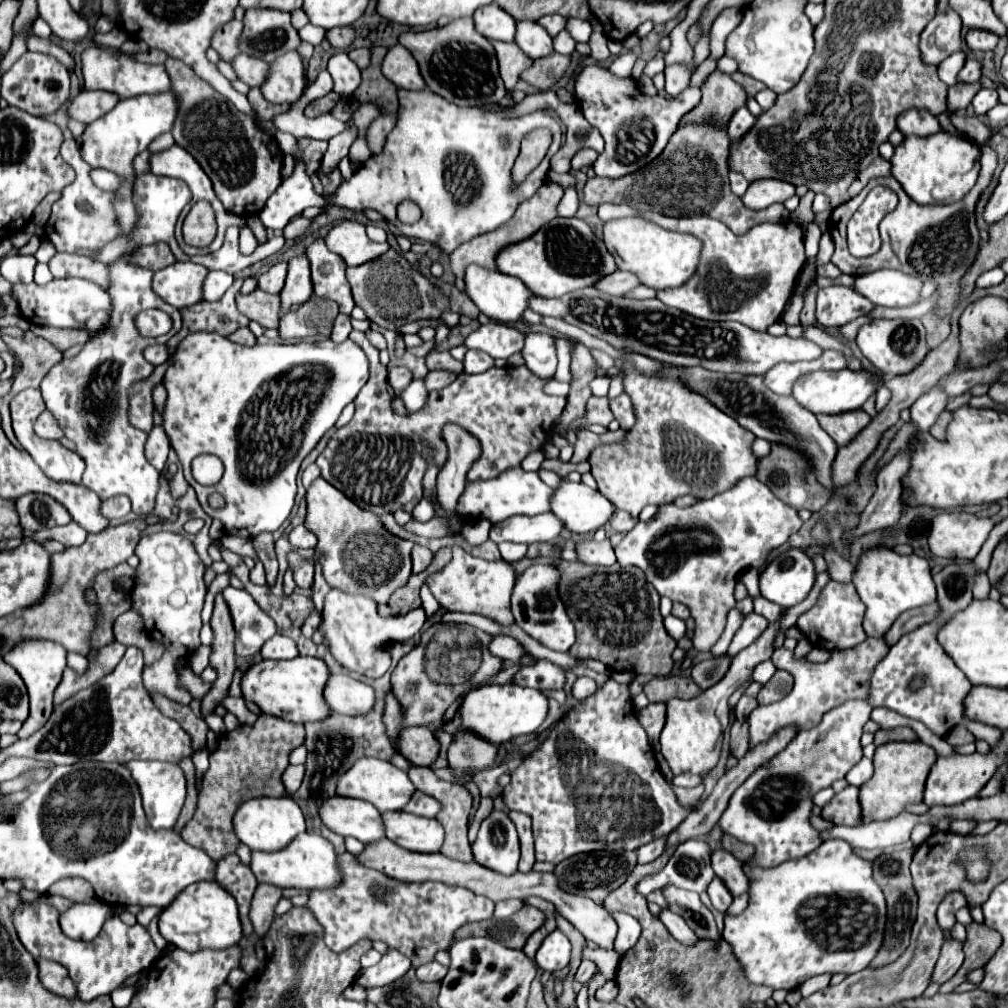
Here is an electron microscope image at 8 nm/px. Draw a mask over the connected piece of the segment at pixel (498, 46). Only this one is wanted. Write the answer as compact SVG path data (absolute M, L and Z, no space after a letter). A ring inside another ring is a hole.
M493 41L493 47L497 51L499 71L501 71L501 77L505 81L505 87L507 87L507 91L513 91L521 73L533 65L533 59L529 59L515 43Z

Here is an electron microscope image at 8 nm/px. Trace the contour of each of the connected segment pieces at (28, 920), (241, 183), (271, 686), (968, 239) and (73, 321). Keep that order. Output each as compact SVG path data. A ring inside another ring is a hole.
M43 899L21 903L13 915L13 925L23 947L33 955L33 959L49 959L65 965L71 979L79 987L79 999L91 1001L99 995L109 995L119 983L127 977L133 977L143 967L151 965L151 959L157 959L161 951L155 947L147 927L135 923L125 925L119 917L107 919L101 933L93 941L73 941L59 927L59 911L45 903Z
M167 59L165 69L171 77L171 89L179 95L179 115L171 135L175 143L189 151L213 181L213 189L223 207L241 217L257 215L269 195L281 183L283 153L275 137L265 131L253 117L237 111L237 107L219 95L207 81L195 75L191 67L179 59Z
M299 655L291 661L261 661L253 665L249 671L245 671L241 679L241 689L243 689L243 697L257 703L263 713L305 725L305 723L325 721L331 715L331 709L323 695L329 677L331 671L325 665L325 661L317 657Z
M983 147L981 151L981 173L977 179L977 185L961 199L959 203L951 205L919 205L915 203L899 185L895 177L881 177L881 179L871 179L867 187L847 203L839 205L833 209L829 217L829 233L835 241L835 253L833 253L833 263L843 271L843 273L869 273L877 269L899 269L909 275L917 275L923 281L935 279L937 289L941 291L941 299L937 303L937 311L951 311L953 307L953 297L955 291L959 291L959 279L963 277L963 271L971 265L971 259L975 259L975 251L979 251L979 231L975 227L975 203L979 199L979 193L989 185L989 179L993 175L993 169L997 165L997 155L993 149ZM877 185L887 185L899 195L899 205L895 207L893 213L886 215L879 224L879 232L882 239L881 249L865 259L853 257L847 249L847 239L845 239L845 225L851 219L851 215L857 211L857 207L863 203L867 193L877 187Z
M67 277L67 279L53 279L47 285L29 283L27 287L13 287L11 295L19 303L21 315L35 325L51 325L59 329L85 329L91 337L95 337L107 329L107 323L111 319L109 293L89 279Z

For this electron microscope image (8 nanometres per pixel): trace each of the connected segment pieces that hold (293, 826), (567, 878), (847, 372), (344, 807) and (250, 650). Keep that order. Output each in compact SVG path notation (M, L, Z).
M261 797L243 803L235 813L233 825L235 825L235 833L239 835L239 841L245 843L251 851L275 853L287 847L299 833L305 831L305 817L299 805L291 797L283 797L283 799Z
M593 851L593 853L579 853L575 857L565 859L555 867L555 875L559 875L559 885L563 885L563 891L571 891L577 895L585 895L593 899L595 903L603 903L605 897L617 889L629 875L631 867L635 867L637 855L635 851Z
M851 369L813 371L813 373L807 373L807 375L799 377L799 383L795 383L795 387L793 387L793 397L799 403L803 403L803 407L813 411L815 415L819 415L819 413L835 415L835 413L861 409L863 403L871 395L875 395L875 387L877 387L877 381L871 375L871 371L851 371Z
M337 797L323 803L323 823L341 837L355 837L363 845L377 843L385 837L381 811L363 799Z
M227 587L223 591L225 601L229 603L233 625L237 631L235 639L235 655L237 657L253 657L261 651L263 643L271 639L277 629L269 615L265 615L259 605L253 601L253 597L235 587Z

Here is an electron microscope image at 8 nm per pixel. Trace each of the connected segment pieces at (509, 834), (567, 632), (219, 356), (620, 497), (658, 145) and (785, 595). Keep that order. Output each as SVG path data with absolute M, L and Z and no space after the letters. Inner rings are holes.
M493 809L481 823L477 839L473 841L473 859L503 875L517 871L519 837L507 811Z
M551 563L531 565L515 581L513 595L511 595L511 613L515 617L515 623L527 635L537 639L541 645L553 651L569 651L571 645L575 643L575 627L559 597L559 579L561 579L561 571Z
M197 331L197 333L191 333L187 335L181 345L177 347L175 355L173 355L173 361L165 373L165 379L163 379L163 385L167 389L167 403L165 403L165 413L163 413L163 427L165 427L165 433L169 435L169 441L171 441L171 447L177 451L177 457L183 465L183 473L185 473L185 479L187 483L195 489L197 497L199 497L199 503L203 507L203 511L211 517L211 519L219 519L223 523L223 529L227 535L235 535L235 537L243 537L243 539L253 539L261 533L275 533L289 517L291 509L293 509L293 503L295 503L295 495L297 495L297 485L295 485L295 479L297 479L297 473L299 473L299 467L301 467L301 461L311 453L311 449L317 445L317 441L337 423L343 407L351 401L355 401L355 395L359 393L359 389L363 387L363 383L367 383L367 375L369 375L369 361L367 361L367 355L363 353L361 347L357 347L357 343L353 343L351 339L347 339L345 343L335 343L331 339L323 339L323 341L317 341L317 343L295 343L295 345L275 345L275 343L267 343L267 345L255 345L255 347L243 347L243 345L235 345L231 343L229 339L217 335L217 333L207 333L207 331ZM201 453L211 453L211 455L217 455L223 465L225 465L225 473L221 477L219 483L211 485L211 487L205 487L205 485L199 485L193 477L191 477L191 461L193 457L201 455ZM211 493L219 493L223 499L225 499L225 505L221 509L213 509L209 505L209 495Z
M625 371L623 387L635 405L637 423L621 445L601 445L589 457L599 491L617 509L637 517L645 505L673 503L681 495L709 499L733 487L735 481L755 475L757 457L751 453L755 435L711 407L707 399L683 391L671 379L649 381L635 371Z
M589 65L575 81L575 97L585 119L599 129L601 137L605 139L605 149L593 165L595 175L619 179L643 169L657 155L661 155L683 115L687 115L699 103L701 91L685 89L671 99L645 97L633 77L619 79L599 65ZM637 141L641 141L641 145L637 145Z
M803 549L779 553L759 577L761 595L783 609L805 601L813 585L815 567Z

